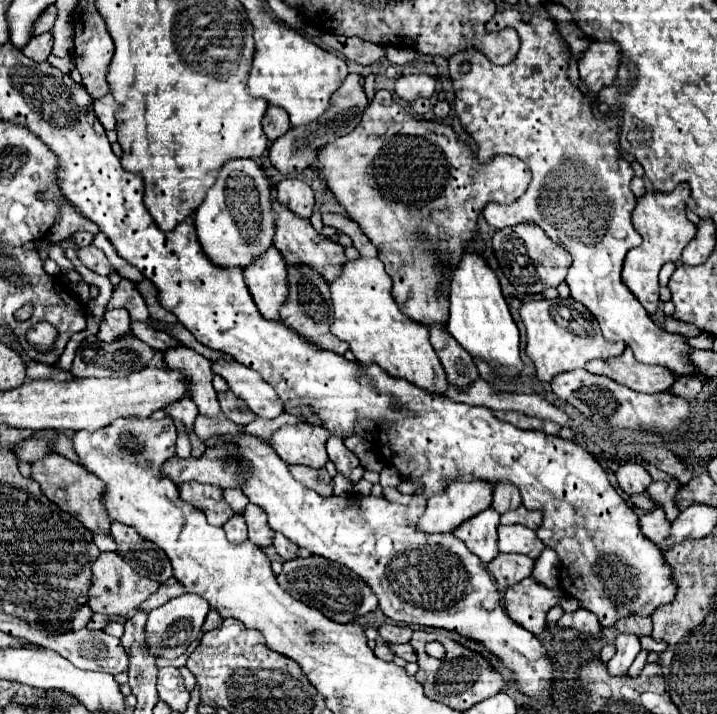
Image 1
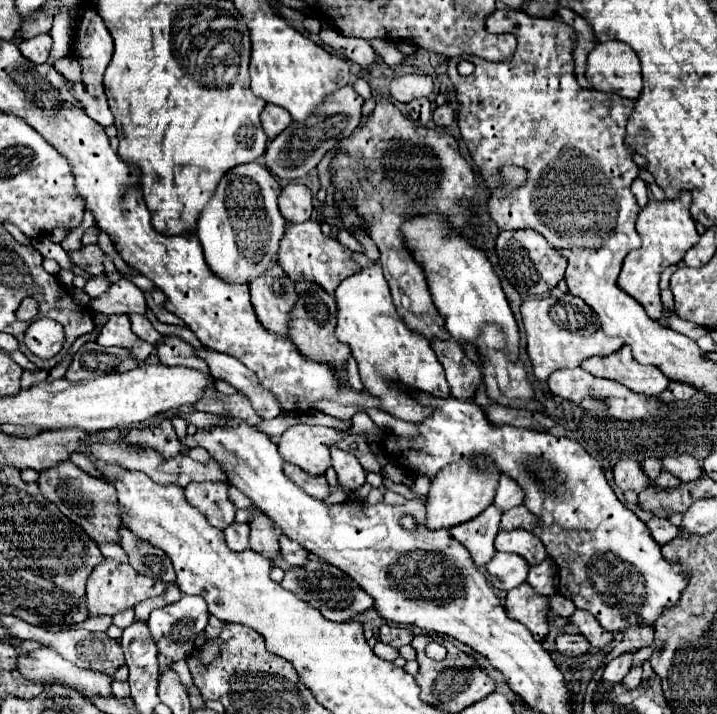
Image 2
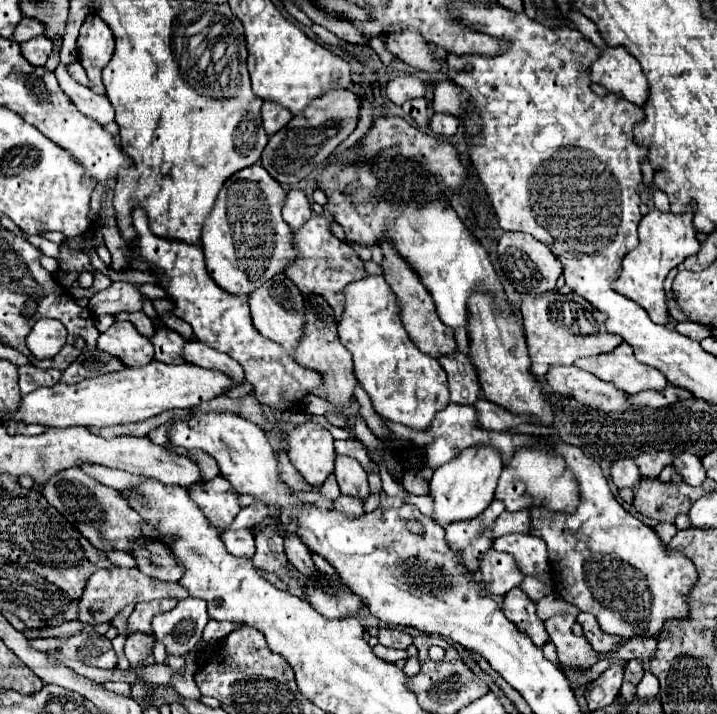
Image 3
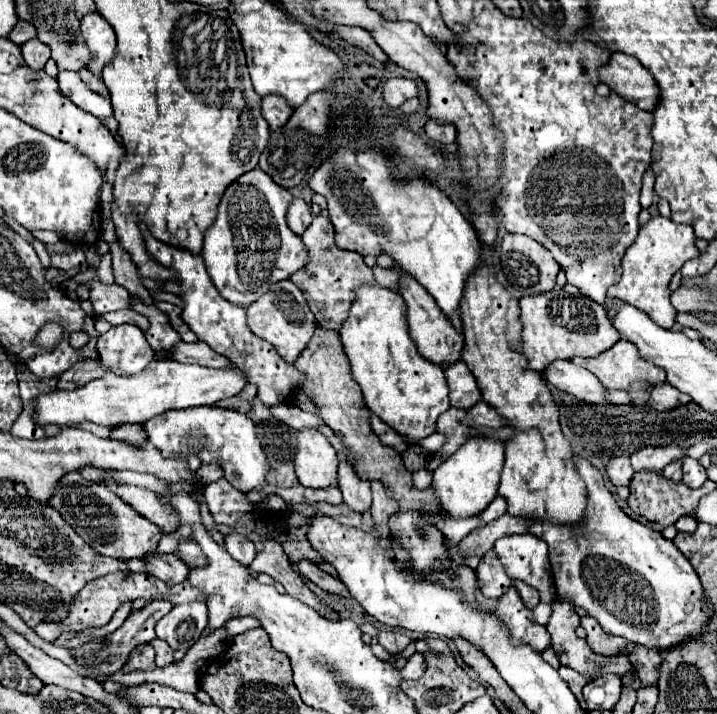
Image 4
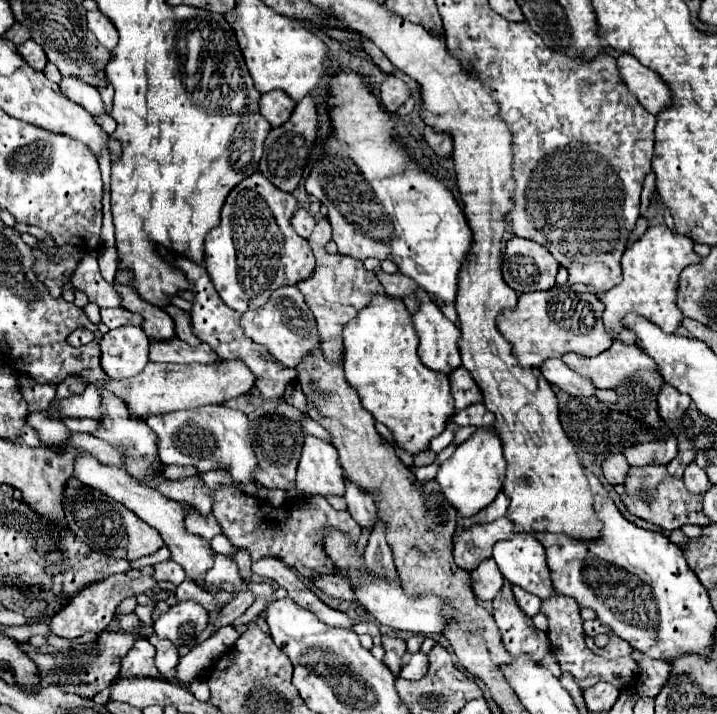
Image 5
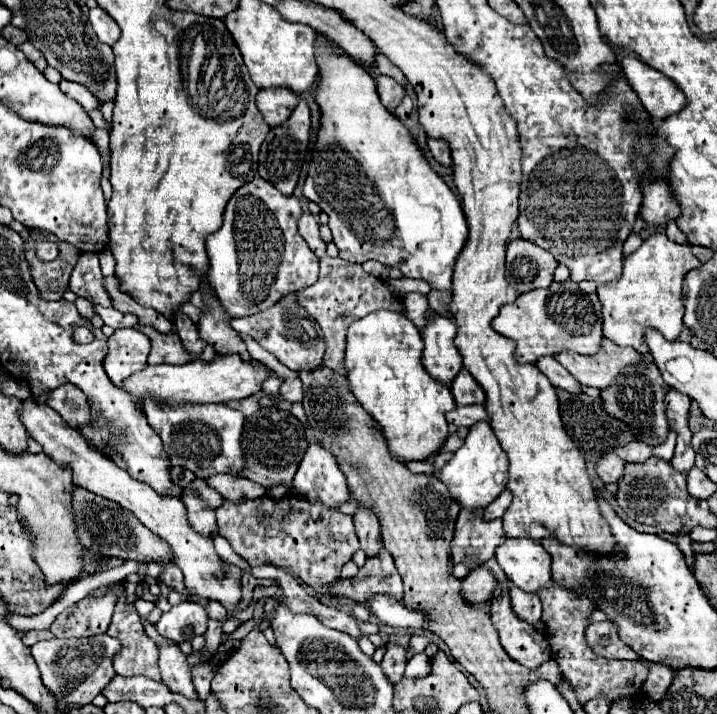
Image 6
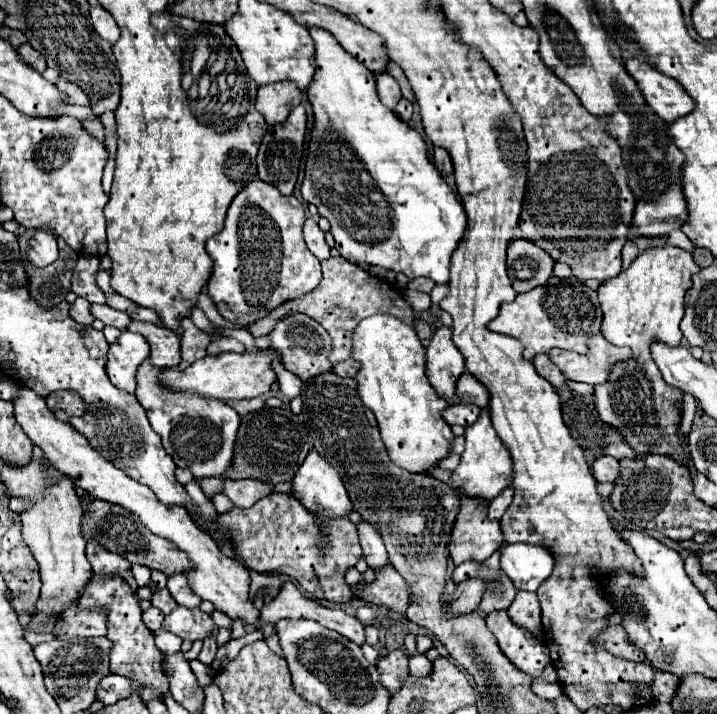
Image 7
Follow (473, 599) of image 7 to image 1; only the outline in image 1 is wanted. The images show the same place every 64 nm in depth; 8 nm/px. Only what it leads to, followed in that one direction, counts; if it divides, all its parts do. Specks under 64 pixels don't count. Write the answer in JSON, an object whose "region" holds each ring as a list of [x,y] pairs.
{"region":[[[498,554],[488,564],[488,572],[502,588],[514,586],[522,578],[530,576],[532,568],[534,568],[534,560],[530,556],[522,556],[522,554]]]}

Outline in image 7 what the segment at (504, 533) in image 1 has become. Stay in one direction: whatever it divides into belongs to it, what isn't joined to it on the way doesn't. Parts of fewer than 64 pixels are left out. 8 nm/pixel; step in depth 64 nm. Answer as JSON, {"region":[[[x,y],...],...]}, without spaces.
{"region":[[[504,544],[500,550],[500,566],[518,590],[536,592],[536,588],[550,578],[554,558],[544,546]]]}

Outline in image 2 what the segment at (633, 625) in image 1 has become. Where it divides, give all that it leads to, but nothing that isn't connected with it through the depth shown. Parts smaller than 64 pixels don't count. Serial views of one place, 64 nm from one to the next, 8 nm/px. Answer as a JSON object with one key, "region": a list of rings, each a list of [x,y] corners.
{"region":[[[634,624],[626,630],[620,632],[622,636],[622,644],[616,644],[616,648],[608,654],[608,656],[620,656],[622,652],[628,652],[628,650],[638,650],[642,646],[648,646],[652,644],[654,640],[654,628],[648,626],[648,624]]]}

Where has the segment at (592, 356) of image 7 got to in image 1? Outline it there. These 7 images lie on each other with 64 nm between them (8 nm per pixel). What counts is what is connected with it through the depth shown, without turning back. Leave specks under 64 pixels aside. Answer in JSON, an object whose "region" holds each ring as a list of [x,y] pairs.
{"region":[[[626,348],[624,354],[618,358],[592,360],[586,366],[586,370],[592,374],[608,376],[622,386],[628,386],[636,392],[646,392],[646,394],[670,390],[672,384],[676,382],[676,376],[672,370],[664,366],[656,366],[656,364],[648,366],[648,364],[638,362],[630,348]]]}

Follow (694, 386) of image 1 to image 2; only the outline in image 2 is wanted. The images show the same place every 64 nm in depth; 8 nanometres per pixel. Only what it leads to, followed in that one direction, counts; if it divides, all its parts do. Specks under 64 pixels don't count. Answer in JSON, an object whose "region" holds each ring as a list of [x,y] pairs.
{"region":[[[670,382],[670,386],[662,392],[662,394],[658,394],[658,398],[662,400],[662,402],[674,402],[674,400],[688,400],[688,398],[692,398],[694,394],[696,394],[698,390],[696,388],[690,388],[690,384],[684,384],[684,382]]]}

